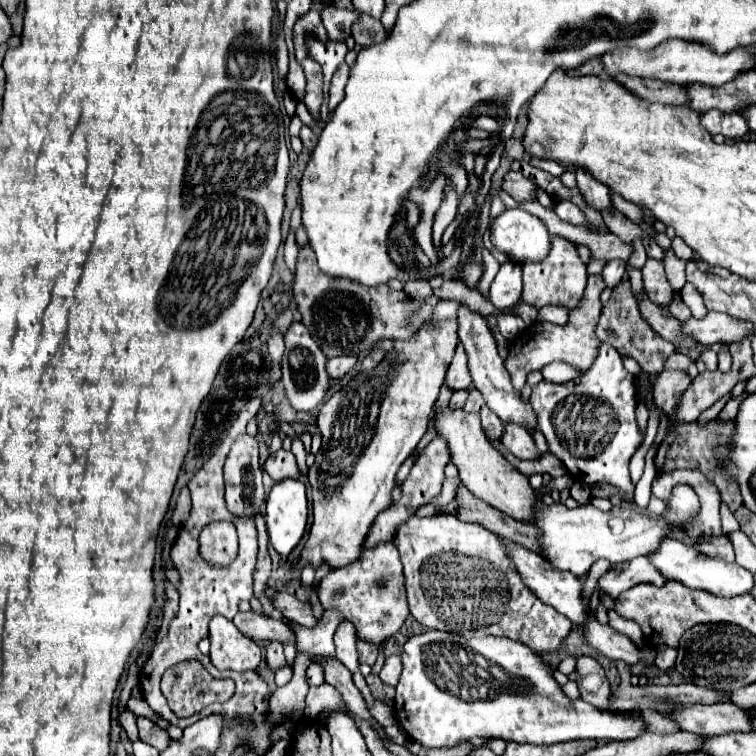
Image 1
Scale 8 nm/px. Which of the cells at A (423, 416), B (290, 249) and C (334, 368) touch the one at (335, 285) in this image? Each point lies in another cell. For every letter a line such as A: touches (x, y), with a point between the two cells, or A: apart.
A: touches (417, 329)
B: touches (296, 262)
C: touches (344, 355)

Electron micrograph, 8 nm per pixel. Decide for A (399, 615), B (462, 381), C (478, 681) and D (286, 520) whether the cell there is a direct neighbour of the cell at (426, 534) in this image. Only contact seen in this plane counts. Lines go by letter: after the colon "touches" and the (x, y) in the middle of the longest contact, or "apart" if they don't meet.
A: touches (404, 575)
B: apart
C: touches (489, 635)
D: apart

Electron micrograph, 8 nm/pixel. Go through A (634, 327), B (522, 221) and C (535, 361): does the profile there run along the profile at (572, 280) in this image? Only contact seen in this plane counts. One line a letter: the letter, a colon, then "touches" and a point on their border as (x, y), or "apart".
A: apart
B: touches (540, 259)
C: touches (582, 294)

